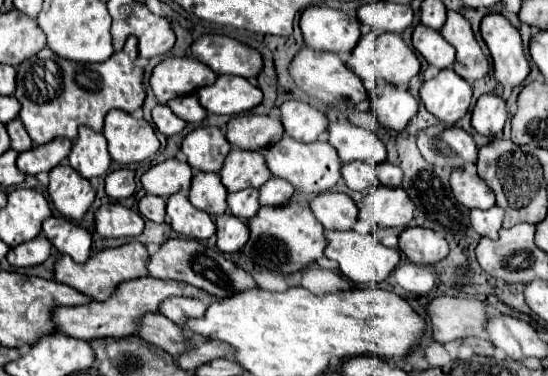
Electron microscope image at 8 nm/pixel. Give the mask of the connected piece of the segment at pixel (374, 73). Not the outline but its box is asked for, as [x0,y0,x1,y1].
[347,33,421,96]

